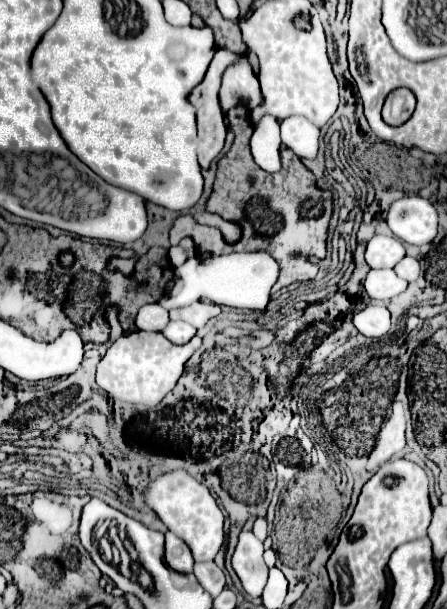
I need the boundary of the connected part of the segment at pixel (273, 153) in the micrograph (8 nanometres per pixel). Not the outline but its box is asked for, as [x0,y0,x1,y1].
[250,116,280,172]

